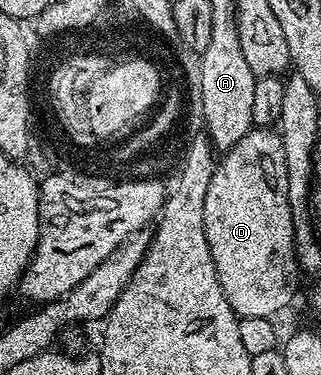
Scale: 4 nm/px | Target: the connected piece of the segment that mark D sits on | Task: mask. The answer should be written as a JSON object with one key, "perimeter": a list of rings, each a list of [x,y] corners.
{"perimeter":[[[254,127],[250,129],[235,147],[231,147],[216,162],[216,169],[211,177],[210,186],[207,189],[207,199],[203,199],[203,211],[205,212],[205,230],[207,231],[207,243],[211,247],[211,259],[215,263],[215,271],[219,275],[219,283],[238,314],[247,317],[276,318],[276,313],[281,313],[293,301],[297,293],[297,277],[299,278],[299,266],[297,263],[297,244],[293,242],[293,216],[291,215],[291,203],[287,199],[287,164],[284,159],[281,134],[273,127]]]}

